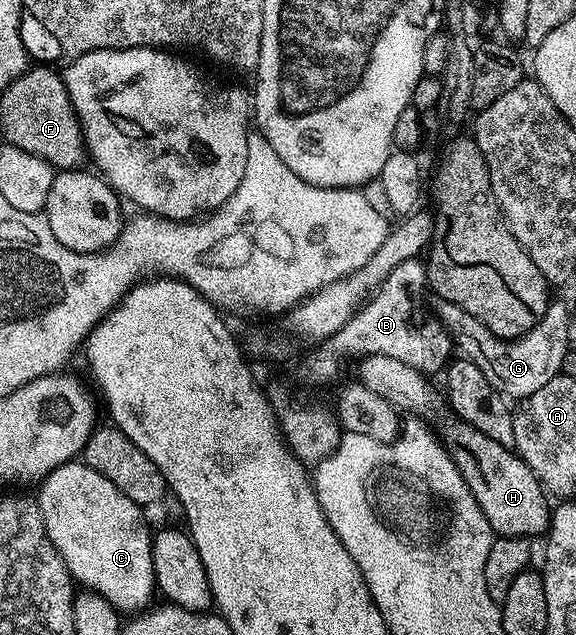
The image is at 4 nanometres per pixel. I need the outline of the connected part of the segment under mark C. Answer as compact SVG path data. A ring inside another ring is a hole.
M68 462L60 468L54 468L49 475L42 477L37 491L45 530L72 577L78 583L80 580L84 589L104 596L120 613L135 614L146 609L152 603L151 595L156 595L157 585L151 553L153 532L152 529L147 529L147 524L143 521L144 509L121 494L121 490L117 490L109 478L97 474L97 470L82 462Z

